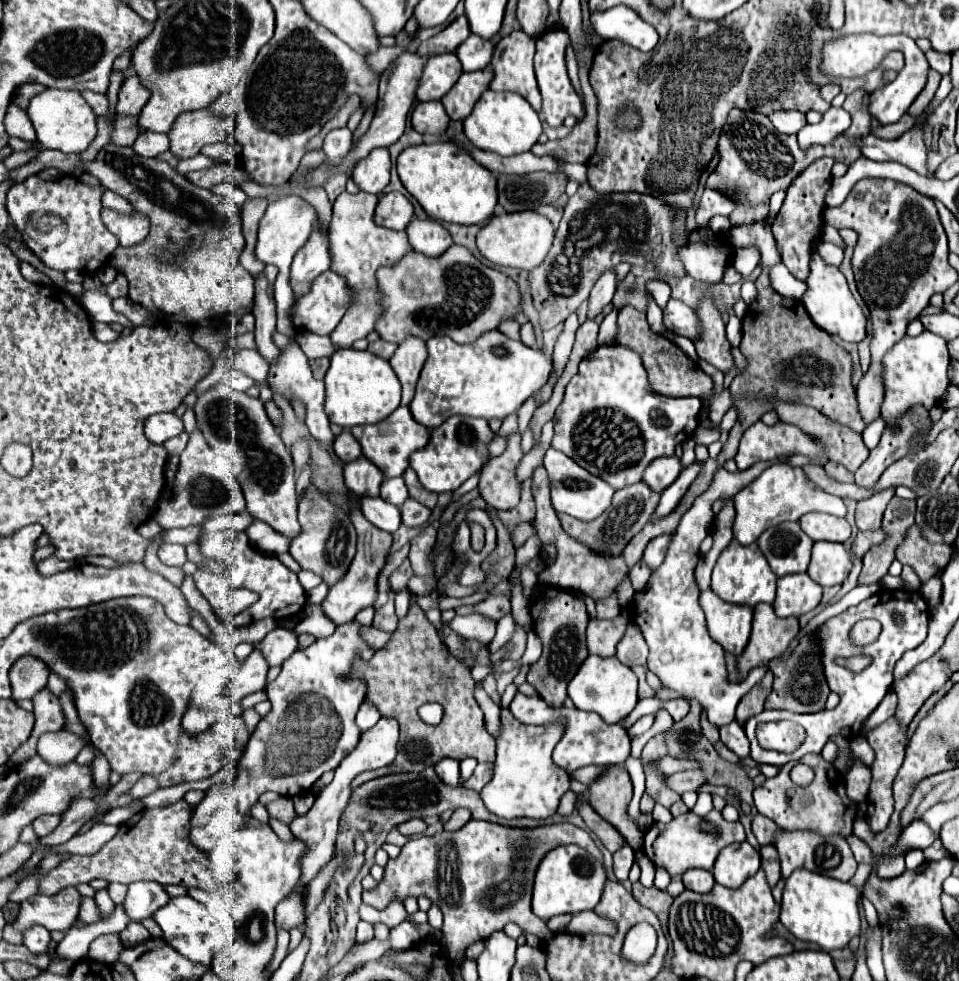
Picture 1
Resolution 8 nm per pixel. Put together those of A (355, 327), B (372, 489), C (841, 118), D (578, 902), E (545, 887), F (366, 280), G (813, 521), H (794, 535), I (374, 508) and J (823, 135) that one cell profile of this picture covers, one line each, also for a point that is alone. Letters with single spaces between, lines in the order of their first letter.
A F
B
C J
D E
G
H
I

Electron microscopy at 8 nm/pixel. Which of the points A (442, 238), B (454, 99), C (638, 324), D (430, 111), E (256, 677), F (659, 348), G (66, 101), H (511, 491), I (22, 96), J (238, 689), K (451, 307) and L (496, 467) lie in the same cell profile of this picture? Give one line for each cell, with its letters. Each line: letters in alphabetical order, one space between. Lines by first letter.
A
B
C F
D
E J
G
H L
I
K

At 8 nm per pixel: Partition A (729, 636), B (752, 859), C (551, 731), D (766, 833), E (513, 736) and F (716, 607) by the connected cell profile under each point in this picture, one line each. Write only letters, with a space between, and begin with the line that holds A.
A F
B
C E
D

